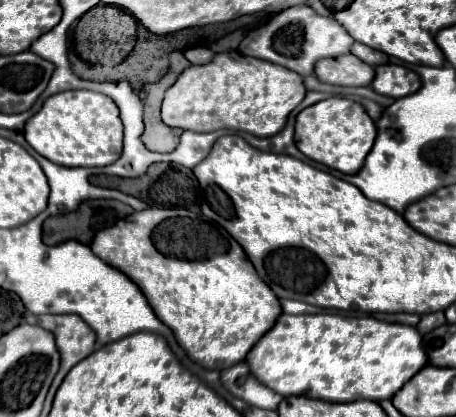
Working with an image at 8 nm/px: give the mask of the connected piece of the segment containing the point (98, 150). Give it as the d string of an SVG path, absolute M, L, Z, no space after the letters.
M64 91L48 97L42 109L24 125L28 145L64 167L102 167L114 163L122 153L122 121L116 103L96 91Z

